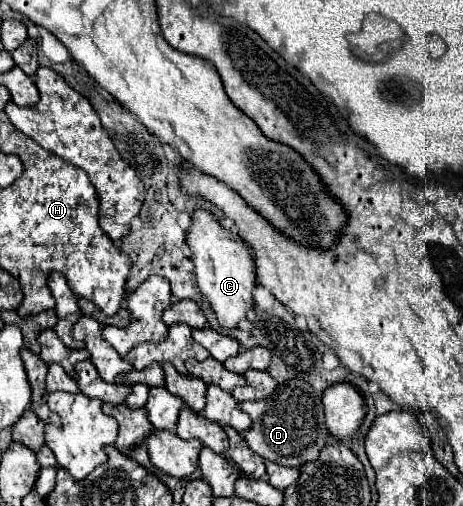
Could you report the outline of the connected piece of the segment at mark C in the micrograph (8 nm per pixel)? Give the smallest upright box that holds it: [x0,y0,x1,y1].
[186,209,256,327]

